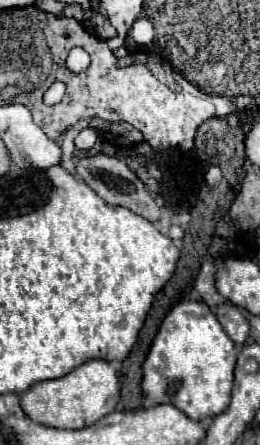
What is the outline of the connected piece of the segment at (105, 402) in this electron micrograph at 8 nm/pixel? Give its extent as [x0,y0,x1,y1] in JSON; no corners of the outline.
[23,359,121,429]

